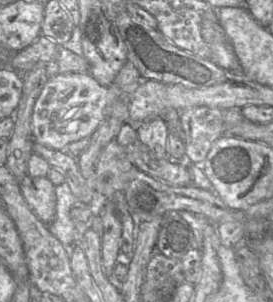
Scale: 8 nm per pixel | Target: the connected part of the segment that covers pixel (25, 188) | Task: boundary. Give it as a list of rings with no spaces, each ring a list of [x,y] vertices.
[[[27,175],[19,181],[19,188],[34,214],[49,225],[56,214],[55,185],[46,177]]]

